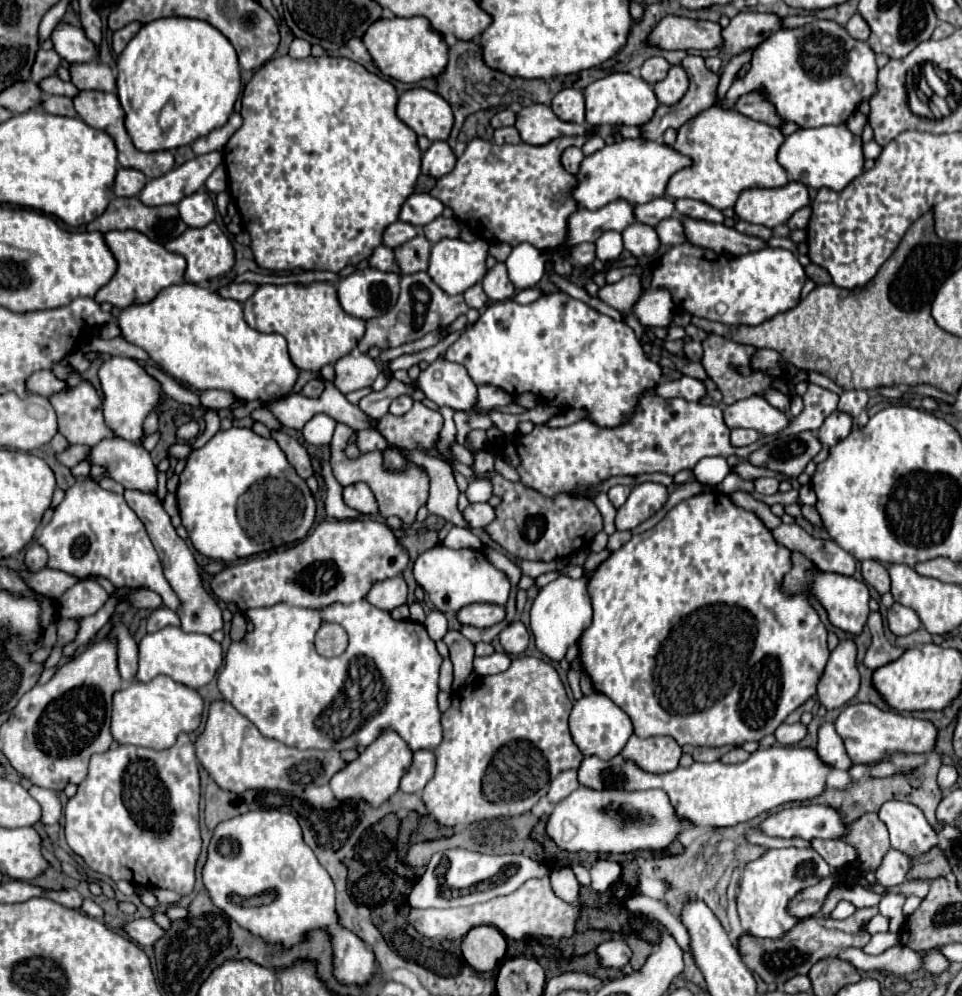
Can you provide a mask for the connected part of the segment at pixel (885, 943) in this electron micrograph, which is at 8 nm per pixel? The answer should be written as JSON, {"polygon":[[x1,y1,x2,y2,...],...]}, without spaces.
{"polygon":[[890,931,877,933,877,935,873,935,873,939,863,947,863,951,869,953,869,955,877,955,877,953,883,953,885,949,897,945,899,940,900,936,898,933,891,933]]}

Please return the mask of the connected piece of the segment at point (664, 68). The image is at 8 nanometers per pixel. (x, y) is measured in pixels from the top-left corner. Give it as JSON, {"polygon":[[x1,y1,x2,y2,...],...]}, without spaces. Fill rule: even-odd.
{"polygon":[[649,57,649,59,641,65,641,77,643,77,649,85,655,85,657,81,665,79,669,67,671,67,671,65,669,65,663,57]]}

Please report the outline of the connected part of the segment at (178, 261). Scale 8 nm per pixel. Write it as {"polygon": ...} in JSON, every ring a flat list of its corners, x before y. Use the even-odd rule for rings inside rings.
{"polygon":[[109,231,103,235,107,247,111,249,115,261,117,261,117,271,113,279,101,287,95,295,97,303,111,303,117,307,127,307,135,301,145,303,151,301,161,289,173,285,173,283,183,283,183,273,185,273,185,259,177,253,167,251,161,243,151,241,139,231]]}

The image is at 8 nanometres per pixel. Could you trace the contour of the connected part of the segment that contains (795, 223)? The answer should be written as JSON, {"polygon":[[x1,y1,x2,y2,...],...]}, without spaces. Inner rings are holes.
{"polygon":[[803,207,799,209,797,213,793,213,787,221,787,227,789,229,805,229,807,227,807,221,809,221,809,213,811,213,811,207]]}

